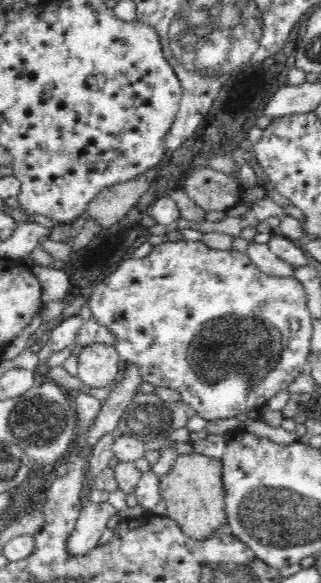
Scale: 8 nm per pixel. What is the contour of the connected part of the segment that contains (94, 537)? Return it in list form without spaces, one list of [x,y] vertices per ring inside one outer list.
[[[91,502],[81,510],[73,532],[67,538],[67,553],[77,556],[91,552],[99,545],[101,534],[107,530],[107,522],[117,513],[109,502]]]

